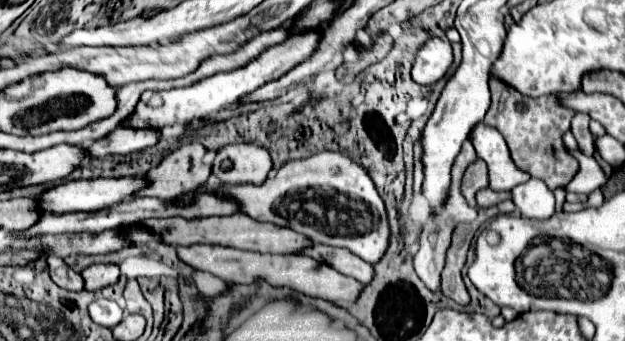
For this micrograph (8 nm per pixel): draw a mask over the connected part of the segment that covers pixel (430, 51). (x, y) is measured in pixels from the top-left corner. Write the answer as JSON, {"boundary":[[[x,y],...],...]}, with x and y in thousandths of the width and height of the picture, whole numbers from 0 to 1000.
{"boundary":[[[691,109],[666,155],[666,179],[659,191],[659,232],[672,249],[691,249],[714,220],[720,191],[723,191],[720,126]]]}

